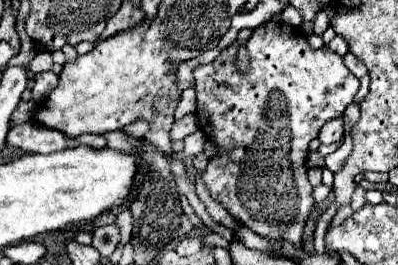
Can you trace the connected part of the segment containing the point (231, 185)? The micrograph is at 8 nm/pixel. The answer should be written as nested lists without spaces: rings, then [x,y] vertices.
[[[273,20],[255,28],[253,36],[245,44],[251,58],[251,70],[247,76],[241,76],[233,64],[237,48],[237,42],[227,46],[215,58],[215,62],[203,64],[193,72],[197,92],[197,124],[221,154],[209,160],[203,180],[211,196],[241,224],[263,238],[289,240],[295,246],[301,246],[303,226],[311,208],[315,206],[305,166],[307,146],[313,138],[317,138],[327,120],[341,116],[343,110],[353,102],[359,90],[359,80],[345,68],[343,56],[335,54],[327,46],[319,50],[311,48],[299,28]]]

